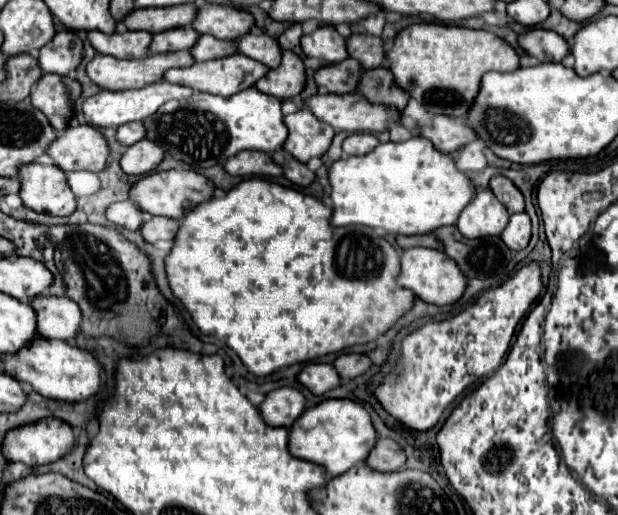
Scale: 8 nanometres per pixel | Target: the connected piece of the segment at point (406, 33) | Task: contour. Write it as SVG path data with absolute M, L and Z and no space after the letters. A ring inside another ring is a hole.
M414 24L404 28L396 36L394 46L386 50L386 60L398 86L408 90L410 96L430 114L444 114L452 118L468 116L486 72L512 72L520 68L516 50L496 34L444 24Z

